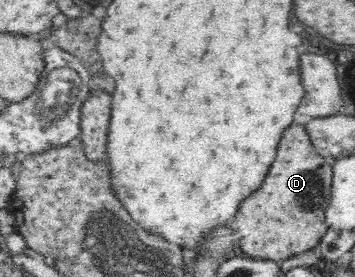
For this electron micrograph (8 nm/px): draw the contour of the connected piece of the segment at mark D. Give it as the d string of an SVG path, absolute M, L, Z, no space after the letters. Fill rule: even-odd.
M292 120L292 124L282 132L278 154L264 186L238 204L236 216L242 216L242 220L230 222L234 230L244 234L240 244L242 250L252 258L280 261L319 244L327 228L324 212L330 202L332 181L333 163L316 151L307 125Z

